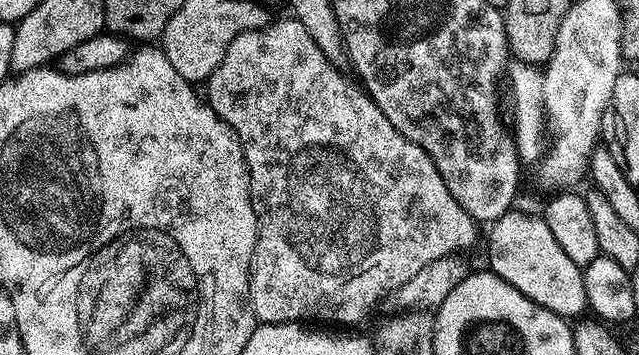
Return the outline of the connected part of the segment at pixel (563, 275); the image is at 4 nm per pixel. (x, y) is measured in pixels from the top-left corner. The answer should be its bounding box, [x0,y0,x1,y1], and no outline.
[487,209,589,318]

